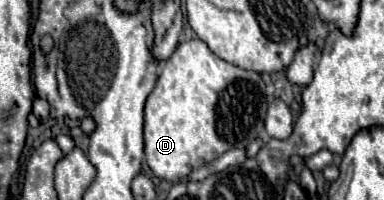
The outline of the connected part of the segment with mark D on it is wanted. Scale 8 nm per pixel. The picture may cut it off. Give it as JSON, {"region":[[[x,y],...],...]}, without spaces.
{"region":[[[191,39],[181,43],[175,53],[167,59],[157,85],[147,97],[145,103],[145,159],[155,177],[177,183],[187,177],[193,169],[215,161],[229,149],[247,147],[263,131],[263,121],[267,113],[267,95],[265,83],[259,73],[235,67],[219,59],[201,39]]]}

